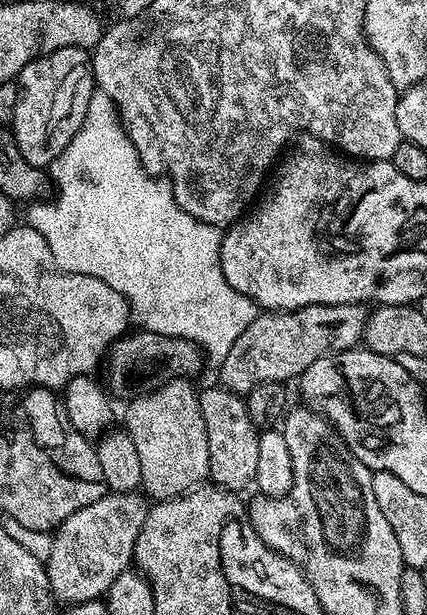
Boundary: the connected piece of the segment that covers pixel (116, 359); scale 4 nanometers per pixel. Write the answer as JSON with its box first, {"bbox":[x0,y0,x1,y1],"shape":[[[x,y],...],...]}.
{"bbox":[105,329,205,401],"shape":[[[142,329],[122,335],[116,343],[107,348],[105,387],[116,400],[130,401],[145,391],[156,391],[174,379],[191,379],[202,367],[205,356],[193,341],[181,337],[165,337]]]}

